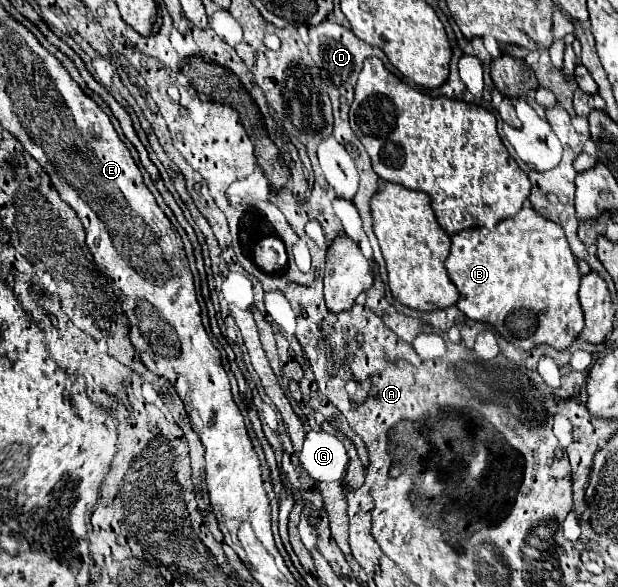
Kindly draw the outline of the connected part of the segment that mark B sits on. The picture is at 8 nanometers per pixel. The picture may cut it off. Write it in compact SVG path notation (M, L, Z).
M525 204L515 216L501 220L493 230L467 228L451 236L451 254L445 260L447 274L459 290L457 308L471 320L491 324L509 344L531 350L537 344L549 344L555 350L567 348L583 330L583 312L577 300L581 274L577 260L565 240L559 224L539 216Z

